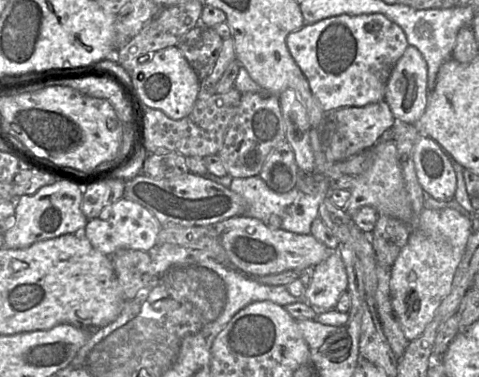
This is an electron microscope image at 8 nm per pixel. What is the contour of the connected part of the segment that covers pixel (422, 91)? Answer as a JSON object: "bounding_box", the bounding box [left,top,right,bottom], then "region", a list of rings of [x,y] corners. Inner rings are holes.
{"bounding_box":[384,45,428,124],"region":[[[408,45],[387,82],[384,100],[396,122],[415,124],[428,104],[428,68],[421,52]]]}

